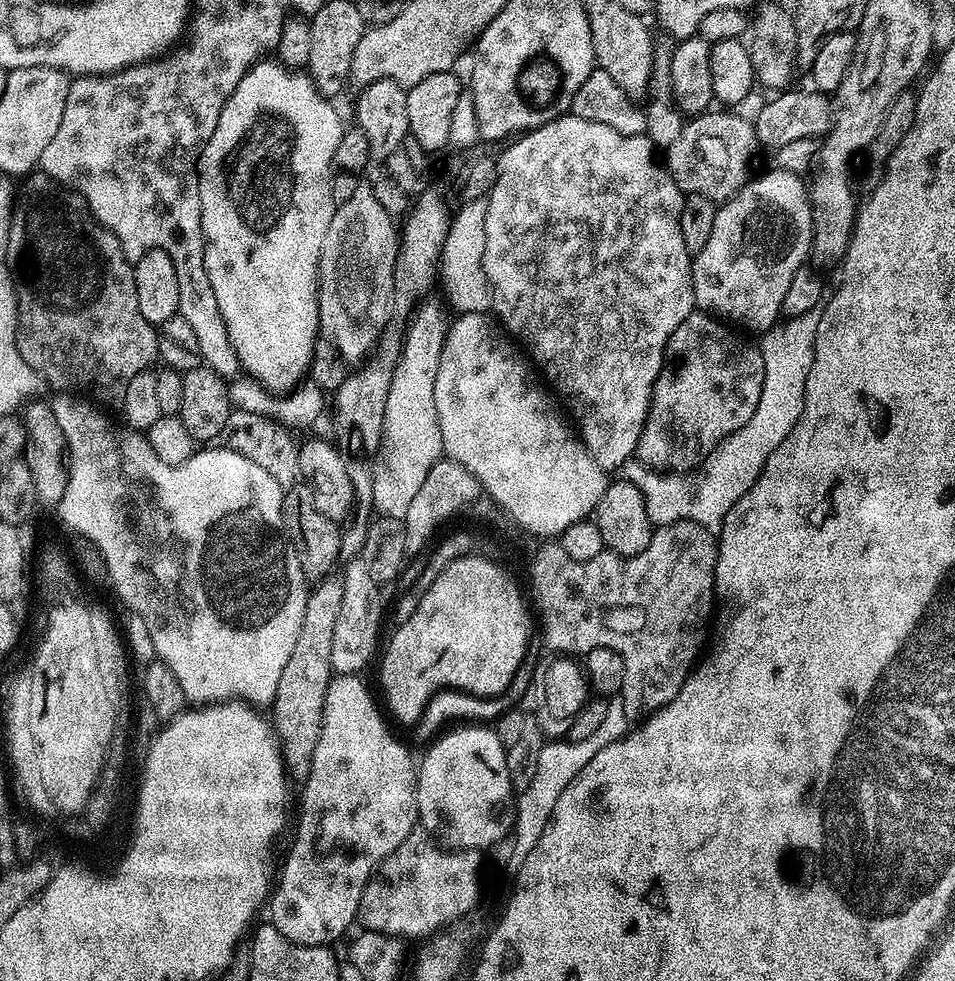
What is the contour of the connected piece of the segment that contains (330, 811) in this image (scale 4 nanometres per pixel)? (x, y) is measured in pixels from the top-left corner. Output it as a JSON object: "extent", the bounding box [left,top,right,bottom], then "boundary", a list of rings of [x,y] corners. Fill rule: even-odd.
{"extent":[266,675,418,946],"boundary":[[[333,675],[332,681],[330,682],[330,686],[326,690],[326,702],[324,703],[324,709],[322,710],[322,726],[320,727],[320,737],[318,738],[318,746],[314,746],[314,758],[312,759],[312,765],[310,766],[310,774],[308,775],[308,779],[303,781],[302,790],[305,793],[305,809],[304,809],[304,816],[302,819],[298,821],[298,825],[296,827],[296,838],[292,844],[292,850],[288,854],[288,858],[284,864],[284,870],[280,874],[280,885],[275,885],[274,891],[271,893],[270,896],[270,903],[267,905],[266,912],[269,912],[270,915],[270,922],[273,926],[276,927],[277,930],[281,934],[287,938],[290,942],[294,942],[295,944],[322,944],[325,946],[331,945],[333,942],[331,940],[336,940],[339,938],[340,935],[343,934],[344,931],[347,930],[348,927],[351,926],[353,923],[354,925],[357,923],[358,920],[358,913],[360,911],[360,903],[362,902],[362,894],[364,893],[364,887],[367,886],[369,880],[372,879],[373,876],[377,875],[378,869],[380,864],[386,859],[391,852],[394,850],[398,850],[398,846],[402,846],[402,842],[404,840],[409,839],[413,835],[414,829],[417,827],[418,824],[418,817],[416,814],[416,773],[418,771],[417,765],[414,763],[412,764],[412,756],[408,753],[408,748],[406,745],[403,744],[402,741],[396,740],[396,736],[394,733],[388,729],[388,724],[384,721],[385,713],[382,711],[380,713],[380,708],[376,705],[376,700],[372,697],[372,692],[370,689],[367,688],[366,685],[360,681],[361,677],[359,675]]]}

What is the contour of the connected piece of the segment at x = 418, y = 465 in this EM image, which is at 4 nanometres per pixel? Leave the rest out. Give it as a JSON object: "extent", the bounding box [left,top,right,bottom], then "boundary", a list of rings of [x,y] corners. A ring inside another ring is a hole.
{"extent":[371,299,450,520],"boundary":[[[425,299],[423,303],[419,305],[411,313],[410,319],[407,321],[408,332],[403,333],[404,347],[400,350],[400,361],[396,363],[396,369],[392,375],[392,381],[390,382],[390,394],[386,398],[386,416],[384,418],[384,433],[380,437],[380,443],[378,445],[378,451],[380,451],[380,457],[376,460],[376,468],[371,469],[372,473],[372,507],[375,509],[380,516],[389,516],[395,520],[403,520],[406,510],[409,509],[410,502],[413,501],[414,494],[421,489],[422,482],[426,479],[426,474],[429,474],[430,468],[434,466],[435,463],[439,462],[442,458],[442,453],[444,447],[442,446],[442,438],[440,434],[440,427],[438,426],[438,410],[434,410],[434,378],[436,377],[436,371],[438,370],[438,362],[440,361],[440,355],[442,354],[442,346],[444,345],[444,339],[448,333],[448,325],[450,323],[450,315],[439,304],[436,300]]]}

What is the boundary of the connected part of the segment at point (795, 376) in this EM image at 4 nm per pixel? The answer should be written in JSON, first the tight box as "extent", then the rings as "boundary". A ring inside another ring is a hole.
{"extent":[619,308,820,530],"boundary":[[[820,308],[806,310],[806,314],[781,319],[771,330],[763,333],[761,340],[764,341],[759,341],[758,347],[764,359],[764,385],[762,398],[758,398],[758,410],[754,410],[746,426],[727,436],[708,455],[695,473],[696,489],[693,492],[687,475],[669,474],[651,468],[649,464],[642,464],[635,458],[619,468],[619,479],[629,480],[638,486],[646,502],[646,514],[653,526],[672,524],[676,520],[699,520],[703,528],[719,530],[730,506],[734,506],[734,502],[738,502],[738,498],[742,498],[742,494],[754,486],[760,471],[766,466],[766,458],[770,458],[770,454],[782,446],[802,414],[806,378],[814,362],[814,342],[820,313]]]}

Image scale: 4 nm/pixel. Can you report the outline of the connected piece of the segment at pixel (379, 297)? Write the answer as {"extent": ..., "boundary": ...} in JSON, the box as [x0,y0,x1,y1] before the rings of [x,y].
{"extent":[316,183,399,365],"boundary":[[[357,183],[354,195],[338,205],[334,218],[330,218],[330,230],[326,230],[326,242],[322,242],[316,290],[320,332],[323,339],[333,344],[345,365],[359,365],[369,355],[367,352],[379,345],[380,335],[389,327],[388,316],[392,312],[394,270],[399,249],[397,221],[382,210],[378,198],[374,198],[371,183]]]}

